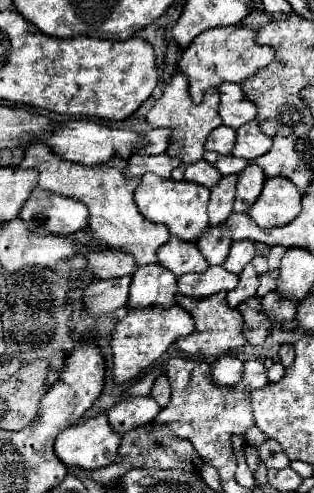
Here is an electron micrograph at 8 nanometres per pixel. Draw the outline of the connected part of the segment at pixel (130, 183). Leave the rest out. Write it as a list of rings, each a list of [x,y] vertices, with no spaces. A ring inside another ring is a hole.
[[[35,143],[25,149],[25,157],[21,161],[21,167],[33,167],[39,171],[39,187],[53,191],[57,195],[65,195],[71,199],[77,199],[85,203],[91,211],[89,219],[89,231],[93,235],[93,241],[109,245],[113,249],[125,249],[131,253],[137,261],[137,265],[157,263],[155,251],[159,245],[167,243],[169,231],[167,227],[153,223],[145,219],[135,201],[133,191],[139,185],[139,177],[125,177],[125,161],[123,159],[111,159],[101,165],[81,165],[73,161],[65,161],[59,157],[51,147]]]

